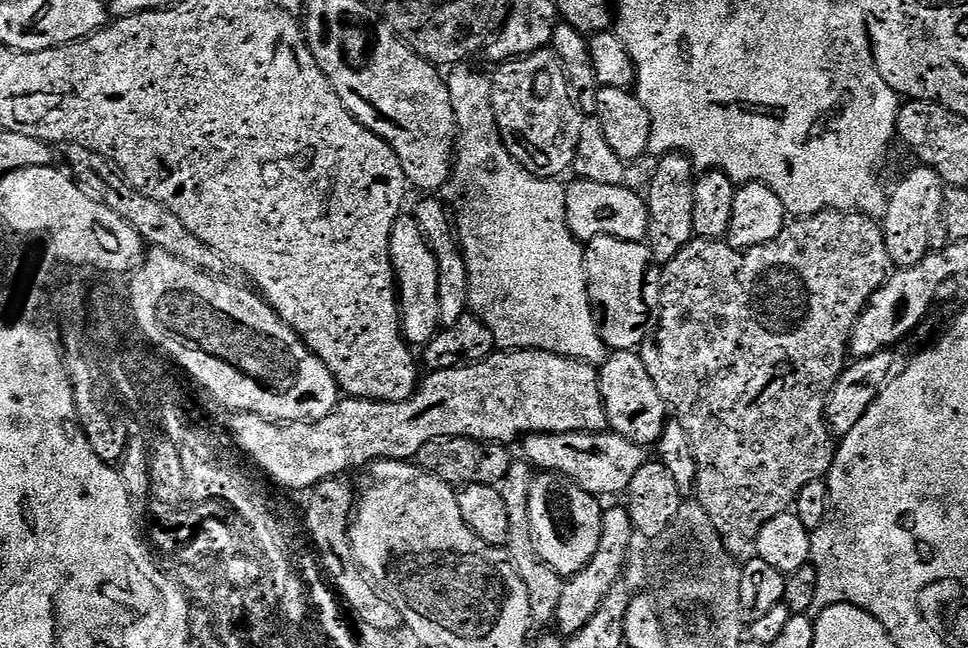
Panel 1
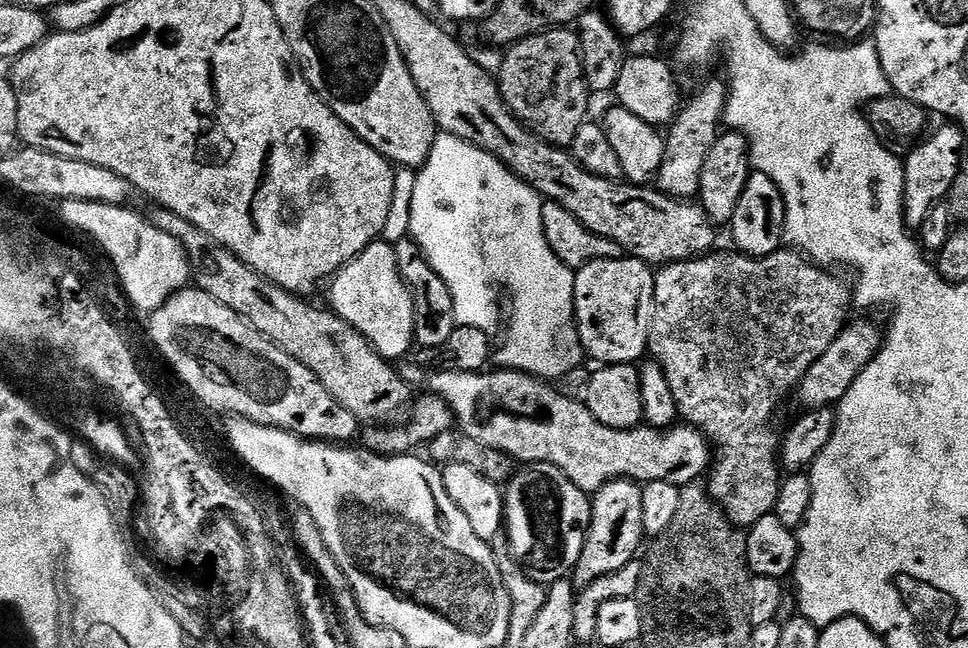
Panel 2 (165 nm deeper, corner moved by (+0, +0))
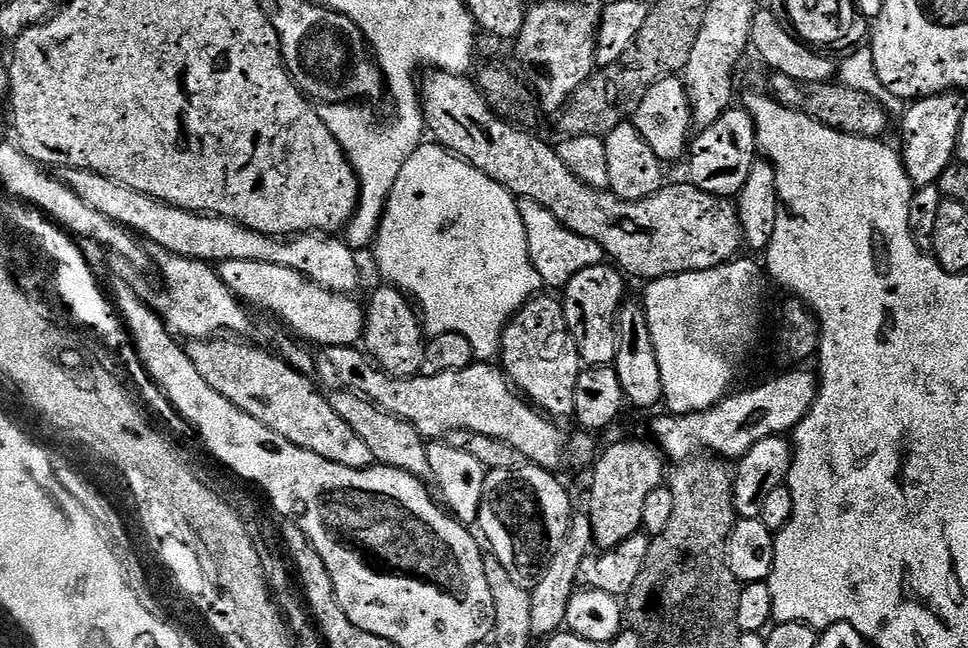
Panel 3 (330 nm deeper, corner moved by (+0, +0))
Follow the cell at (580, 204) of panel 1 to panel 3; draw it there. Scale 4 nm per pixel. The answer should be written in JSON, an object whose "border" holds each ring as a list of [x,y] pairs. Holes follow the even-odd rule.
{"border":[[[525,199],[519,201],[519,206],[522,222],[526,226],[530,256],[540,274],[541,281],[547,287],[549,284],[556,290],[563,289],[564,285],[570,282],[570,278],[574,278],[574,274],[582,274],[582,270],[590,266],[605,263],[606,257],[598,242],[590,238],[582,238],[574,230],[562,226],[562,222],[558,222],[558,218],[554,218],[554,214],[546,206]]]}

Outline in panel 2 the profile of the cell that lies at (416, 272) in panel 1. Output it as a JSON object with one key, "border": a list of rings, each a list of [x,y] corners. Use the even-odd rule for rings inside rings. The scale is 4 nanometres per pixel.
{"border":[[[383,238],[373,240],[362,254],[339,268],[328,286],[327,303],[331,311],[360,332],[379,356],[396,362],[399,356],[407,354],[408,347],[413,347],[412,297],[400,276],[395,247],[389,241]]]}

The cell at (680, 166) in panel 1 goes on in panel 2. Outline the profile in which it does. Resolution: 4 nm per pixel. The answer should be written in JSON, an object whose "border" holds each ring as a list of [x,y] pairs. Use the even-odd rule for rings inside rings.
{"border":[[[723,79],[708,80],[687,100],[683,101],[672,123],[667,125],[662,164],[658,166],[654,181],[659,191],[681,202],[691,201],[699,193],[702,162],[722,131],[724,107],[728,104],[728,85]]]}

